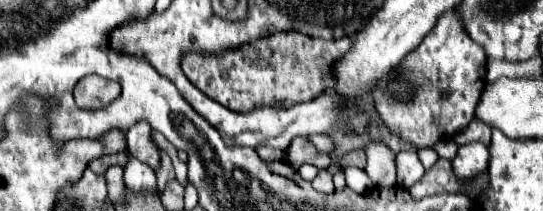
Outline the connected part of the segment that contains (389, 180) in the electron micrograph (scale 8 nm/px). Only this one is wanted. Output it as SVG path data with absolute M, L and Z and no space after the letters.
M371 141L365 145L367 167L365 173L373 179L377 187L393 187L397 183L397 167L393 159L397 157L393 149L389 149L383 141Z

